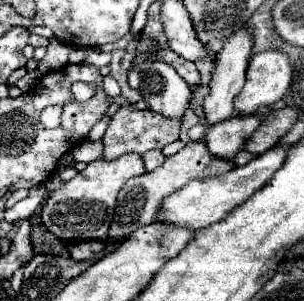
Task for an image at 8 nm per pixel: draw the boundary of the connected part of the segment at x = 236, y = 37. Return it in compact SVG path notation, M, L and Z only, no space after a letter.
M242 29L238 33L234 33L226 43L224 47L216 53L214 57L214 63L212 63L212 81L210 81L210 93L208 97L204 99L204 115L206 115L206 121L210 125L214 123L220 123L220 121L226 121L228 117L234 115L234 97L242 91L244 87L244 81L246 81L246 69L248 69L248 63L250 63L250 57L252 57L252 47L254 47L254 37L250 31Z

